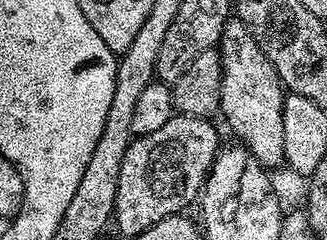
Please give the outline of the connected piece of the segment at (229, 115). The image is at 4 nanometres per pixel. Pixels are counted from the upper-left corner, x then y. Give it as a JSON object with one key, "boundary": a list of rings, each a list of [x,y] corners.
{"boundary":[[[230,19],[221,31],[219,42],[221,54],[221,108],[220,116],[225,116],[227,124],[233,128],[238,142],[266,170],[273,171],[276,165],[285,165],[283,151],[283,103],[287,96],[277,77],[269,57],[261,50],[261,45],[251,35],[243,22]]]}

